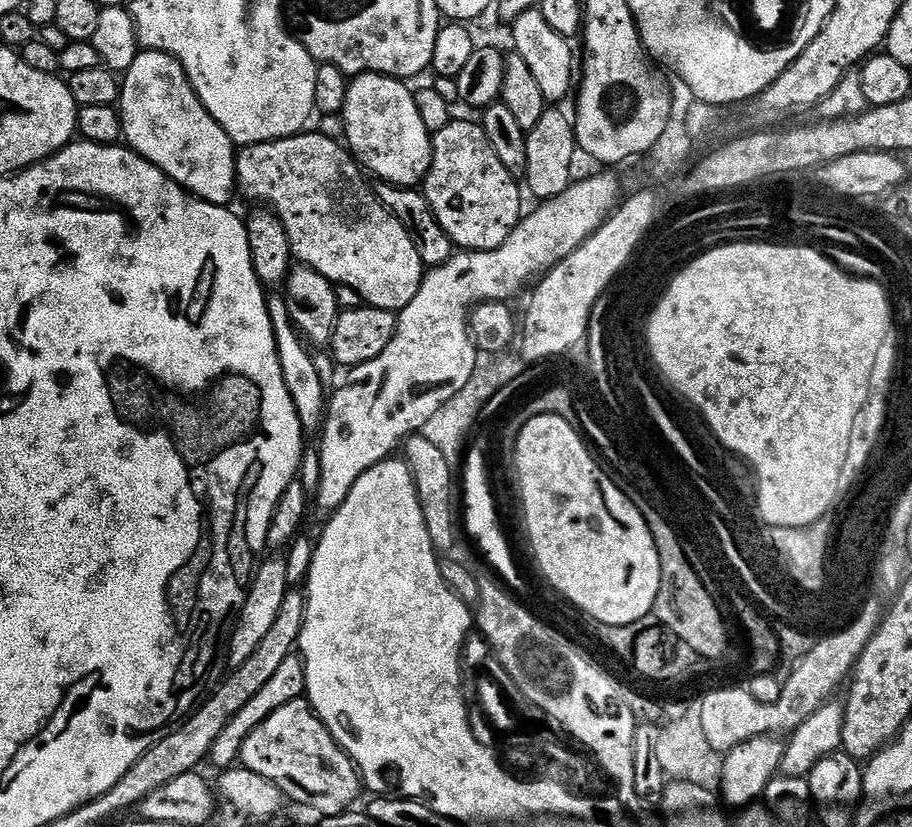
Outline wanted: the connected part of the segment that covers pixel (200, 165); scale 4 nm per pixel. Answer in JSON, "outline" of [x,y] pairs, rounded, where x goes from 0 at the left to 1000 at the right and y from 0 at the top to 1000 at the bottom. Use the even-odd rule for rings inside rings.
{"outline":[[[156,60],[134,92],[129,127],[139,178],[178,206],[216,242],[253,248],[259,225],[260,175],[221,128],[202,81],[183,63]]]}

